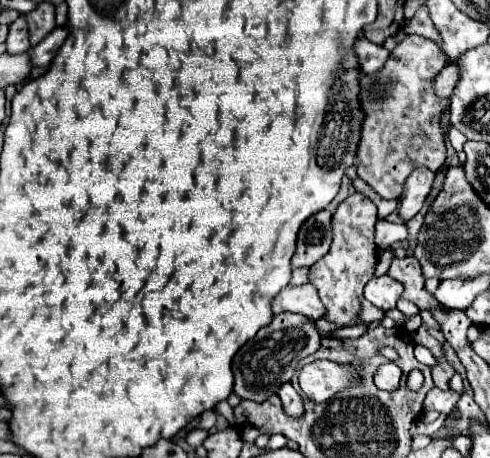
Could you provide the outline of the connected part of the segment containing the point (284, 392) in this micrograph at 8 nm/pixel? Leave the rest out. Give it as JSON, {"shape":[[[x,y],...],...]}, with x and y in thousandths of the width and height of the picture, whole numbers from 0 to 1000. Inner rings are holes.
{"shape":[[[584,836],[576,841],[576,849],[567,854],[567,867],[576,871],[576,889],[580,889],[580,902],[592,906],[592,910],[616,910],[620,906],[620,871],[604,858],[604,849]]]}

